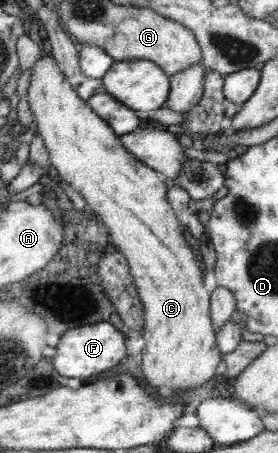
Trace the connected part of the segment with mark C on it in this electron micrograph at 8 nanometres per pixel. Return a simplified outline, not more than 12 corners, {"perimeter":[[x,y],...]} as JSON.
{"perimeter":[[42,50],[26,96],[58,176],[126,257],[144,380],[214,379],[202,268],[159,171]]}

